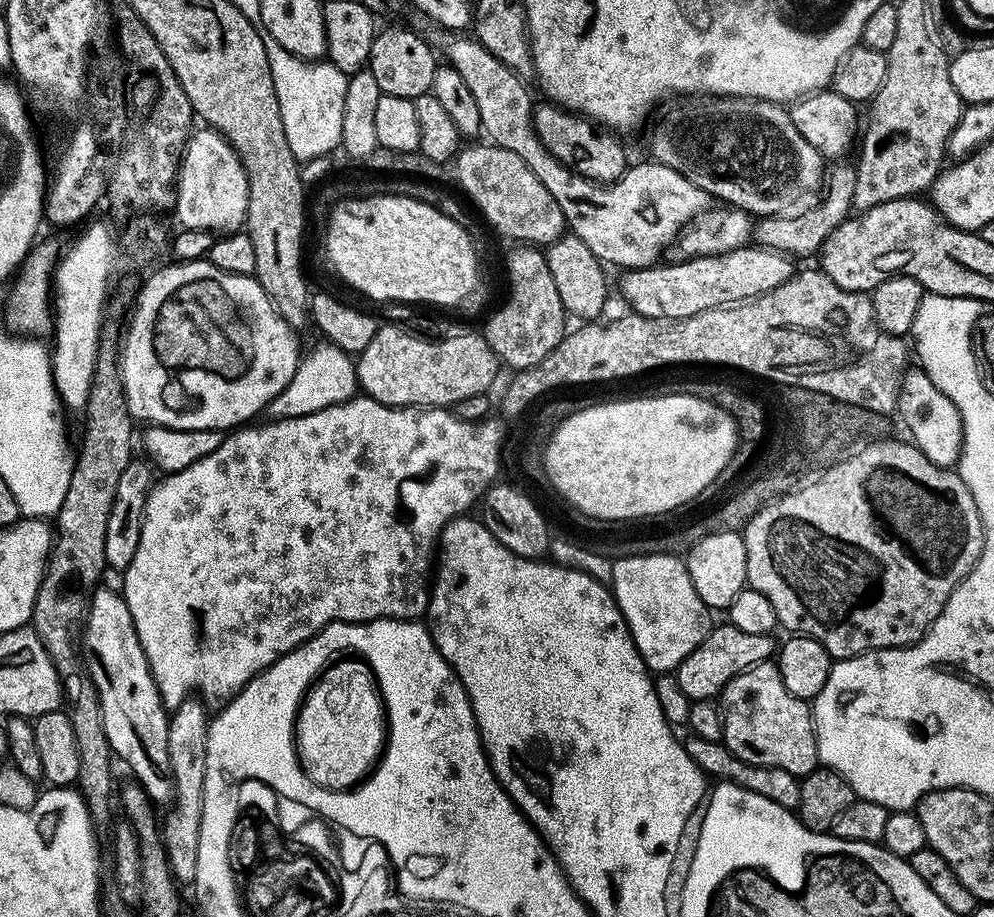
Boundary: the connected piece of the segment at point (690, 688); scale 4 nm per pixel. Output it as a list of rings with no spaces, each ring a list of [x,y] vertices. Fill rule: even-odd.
[[[721,622],[717,628],[715,625],[703,642],[676,667],[674,677],[682,694],[688,696],[692,702],[719,697],[728,683],[738,674],[756,664],[773,659],[778,644],[772,639],[771,635],[746,634],[746,630],[738,630],[727,622]]]

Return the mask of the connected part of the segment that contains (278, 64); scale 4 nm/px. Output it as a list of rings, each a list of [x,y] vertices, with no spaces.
[[[264,36],[264,45],[266,58],[270,58],[278,106],[282,110],[286,142],[290,142],[290,150],[297,161],[305,162],[337,151],[342,138],[342,106],[346,106],[348,76],[333,64],[304,60],[290,54],[290,50],[274,42],[272,36]]]

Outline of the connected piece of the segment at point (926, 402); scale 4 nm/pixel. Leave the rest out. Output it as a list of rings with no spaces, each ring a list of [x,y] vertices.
[[[921,368],[909,369],[900,384],[897,415],[910,432],[911,441],[922,450],[926,458],[941,468],[955,467],[960,461],[964,444],[964,423],[958,408],[930,381]]]

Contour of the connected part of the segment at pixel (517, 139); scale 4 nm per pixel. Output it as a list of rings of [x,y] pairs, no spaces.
[[[456,34],[452,41],[445,46],[444,52],[448,55],[447,63],[458,74],[462,74],[462,82],[470,86],[470,92],[474,94],[474,102],[478,105],[478,116],[482,132],[491,143],[497,144],[499,148],[514,150],[530,170],[534,170],[534,175],[546,190],[550,190],[550,196],[558,202],[558,206],[564,214],[567,227],[571,235],[582,238],[590,250],[605,265],[617,264],[620,270],[631,270],[634,268],[650,268],[661,259],[660,256],[668,247],[677,243],[678,237],[688,228],[690,224],[709,211],[710,197],[706,190],[694,186],[678,170],[670,170],[670,166],[662,166],[655,162],[648,164],[633,163],[628,171],[621,174],[619,178],[611,182],[601,182],[599,180],[588,180],[582,174],[567,168],[558,158],[554,158],[542,146],[538,134],[532,125],[532,109],[534,100],[528,97],[529,85],[521,80],[512,69],[502,63],[486,46],[482,46],[479,40],[469,38],[464,34]]]

